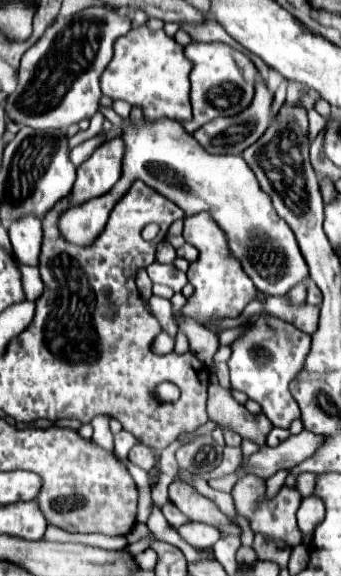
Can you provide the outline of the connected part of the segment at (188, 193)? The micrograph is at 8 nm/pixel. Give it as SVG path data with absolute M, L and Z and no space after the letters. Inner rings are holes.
M143 117L139 121L125 119L123 133L121 133L121 139L125 143L121 179L115 183L115 187L109 195L101 195L95 199L95 203L87 201L87 203L83 203L83 207L73 207L71 211L67 211L67 215L63 215L63 219L59 223L61 231L73 243L87 245L91 239L95 239L95 235L99 231L103 231L103 227L107 223L107 215L111 213L117 199L131 187L133 181L141 179L149 187L153 187L155 191L159 191L161 195L165 195L167 199L177 203L185 211L185 217L193 217L195 213L209 211L213 215L213 219L219 223L219 227L227 233L233 255L241 261L245 273L253 279L255 287L265 295L285 295L291 287L295 287L309 275L307 263L295 243L295 235L291 235L291 229L283 223L283 219L279 219L279 215L275 215L271 201L267 199L267 195L263 195L253 171L247 167L243 157L239 157L239 155L235 155L235 157L233 155L207 155L207 151L203 151L203 147L187 131L185 133L183 131L185 129L177 121L167 119L167 117L161 117L161 119L145 119Z

